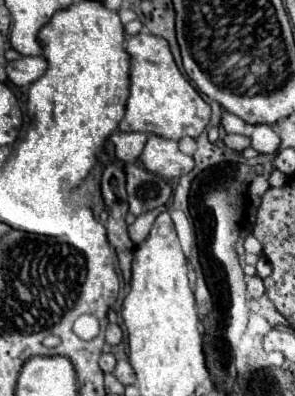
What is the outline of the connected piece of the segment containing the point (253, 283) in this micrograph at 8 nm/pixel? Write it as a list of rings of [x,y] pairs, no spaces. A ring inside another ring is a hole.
[[[251,277],[249,281],[247,281],[247,289],[249,289],[249,293],[255,297],[255,299],[259,299],[263,293],[265,293],[265,285],[263,285],[263,279],[261,277]]]

